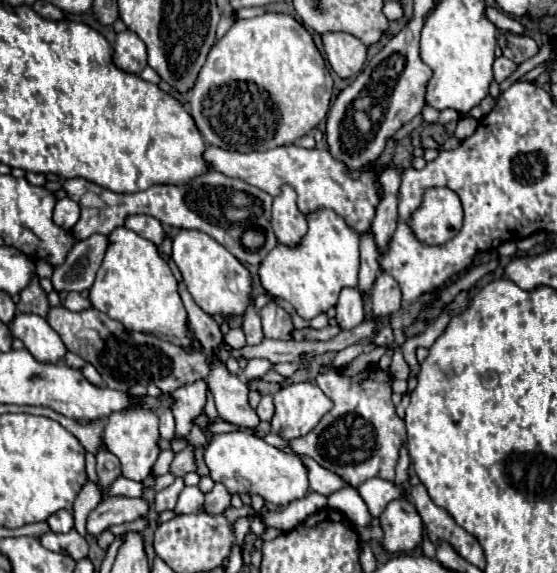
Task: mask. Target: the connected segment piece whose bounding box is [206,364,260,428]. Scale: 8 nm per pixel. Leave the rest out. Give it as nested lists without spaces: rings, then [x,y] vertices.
[[[214,364],[206,382],[214,394],[214,402],[222,420],[228,420],[238,426],[258,426],[260,418],[256,410],[248,404],[246,382],[232,376],[224,364]]]

